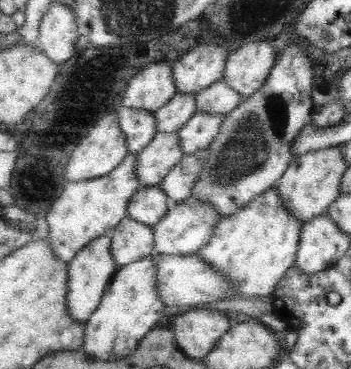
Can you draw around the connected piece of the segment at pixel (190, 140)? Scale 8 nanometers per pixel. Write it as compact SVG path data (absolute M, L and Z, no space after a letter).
M197 112L180 131L185 157L209 150L221 133L226 115Z

